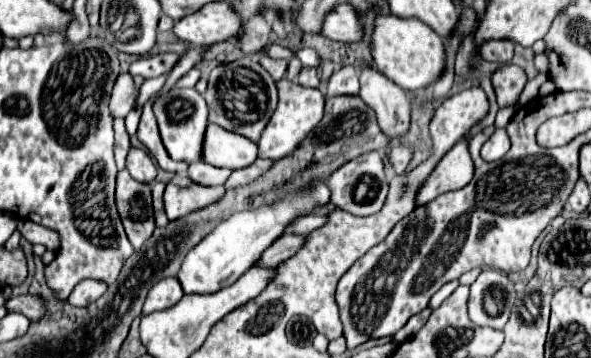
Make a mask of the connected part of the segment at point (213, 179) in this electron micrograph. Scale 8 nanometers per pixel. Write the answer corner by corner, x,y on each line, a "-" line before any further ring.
203,161
191,163
187,173
189,173
189,177
191,177
195,183
199,183
199,185
223,185
223,183
229,179
229,175
231,175
229,169
219,169
219,167
207,165
207,163
203,163

